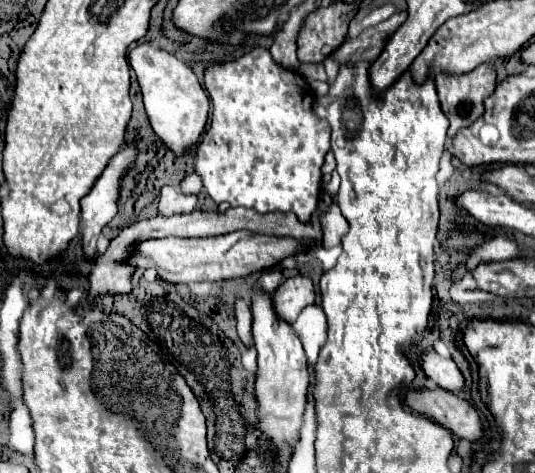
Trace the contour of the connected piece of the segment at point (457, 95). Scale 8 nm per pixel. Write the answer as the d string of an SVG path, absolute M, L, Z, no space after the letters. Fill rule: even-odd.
M489 63L479 65L477 69L465 73L465 75L443 75L443 73L435 73L435 87L439 93L439 101L441 101L441 109L447 115L447 119L451 121L449 127L449 137L455 137L459 133L459 129L469 127L477 117L481 117L483 113L483 101L493 95L495 89L495 71Z

